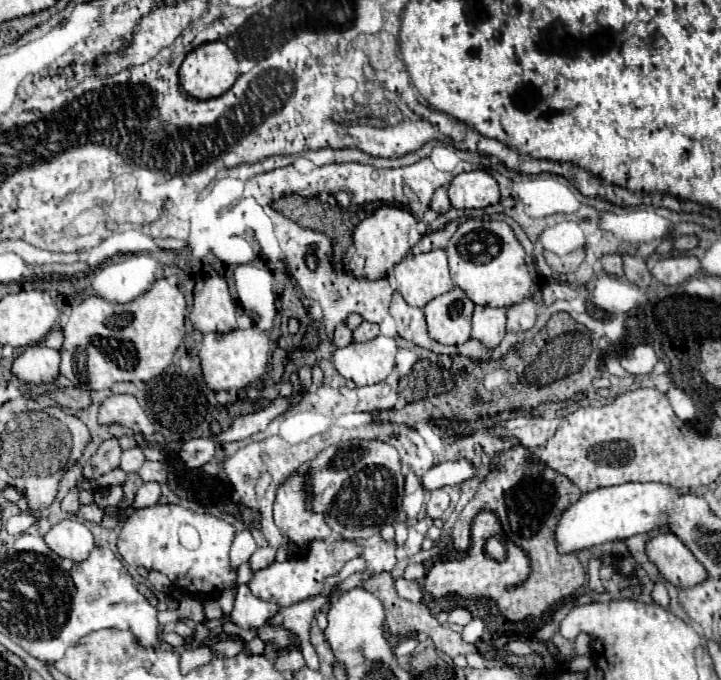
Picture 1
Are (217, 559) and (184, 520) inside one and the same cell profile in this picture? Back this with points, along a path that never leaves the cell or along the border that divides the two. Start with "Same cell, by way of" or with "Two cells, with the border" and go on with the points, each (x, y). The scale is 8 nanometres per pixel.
Same cell, by way of (215, 561), (202, 529), (192, 521)

